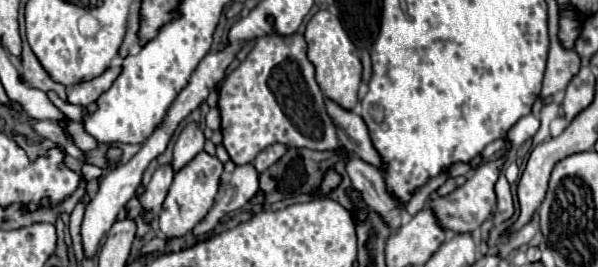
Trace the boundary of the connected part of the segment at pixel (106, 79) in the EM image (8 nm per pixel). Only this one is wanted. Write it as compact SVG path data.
M120 60L114 62L104 74L92 78L92 80L84 80L84 82L78 82L78 84L68 86L66 88L68 102L80 104L80 106L92 104L104 90L108 90L108 86L112 86L116 74L120 74Z

